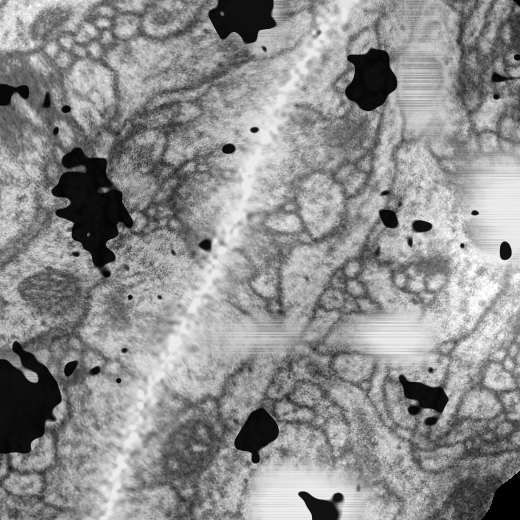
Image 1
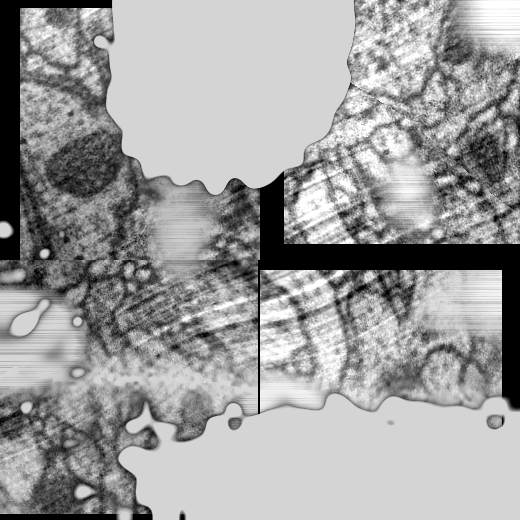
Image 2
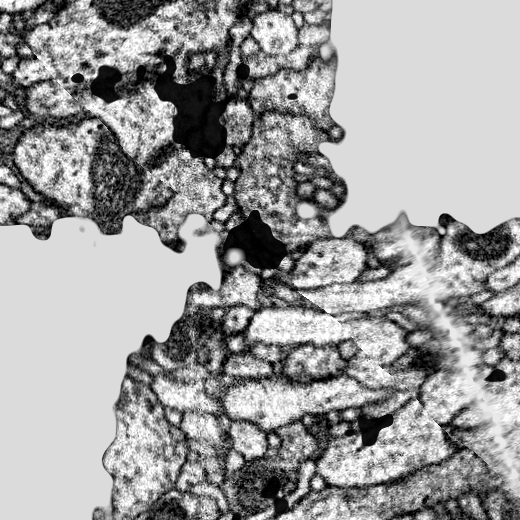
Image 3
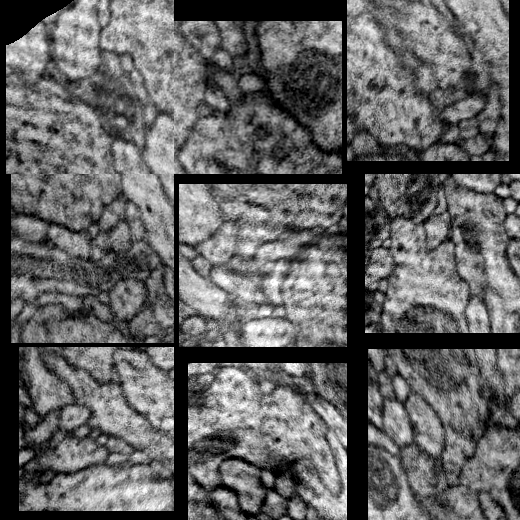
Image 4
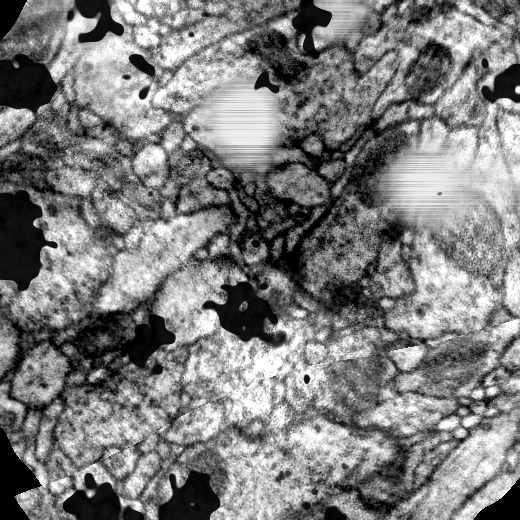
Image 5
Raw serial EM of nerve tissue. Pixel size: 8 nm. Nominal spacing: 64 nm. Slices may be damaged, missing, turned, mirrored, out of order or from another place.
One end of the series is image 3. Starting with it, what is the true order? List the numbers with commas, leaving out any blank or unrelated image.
3, 2, 1, 4, 5

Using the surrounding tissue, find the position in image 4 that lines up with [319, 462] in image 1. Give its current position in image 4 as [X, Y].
[56, 212]

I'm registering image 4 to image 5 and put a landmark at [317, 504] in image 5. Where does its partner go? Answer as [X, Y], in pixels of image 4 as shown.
[419, 64]

